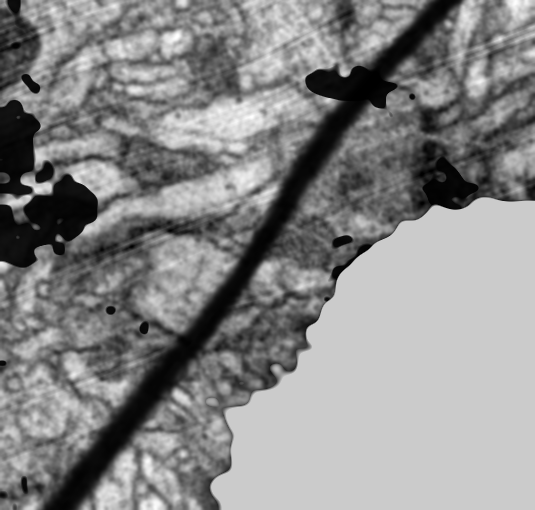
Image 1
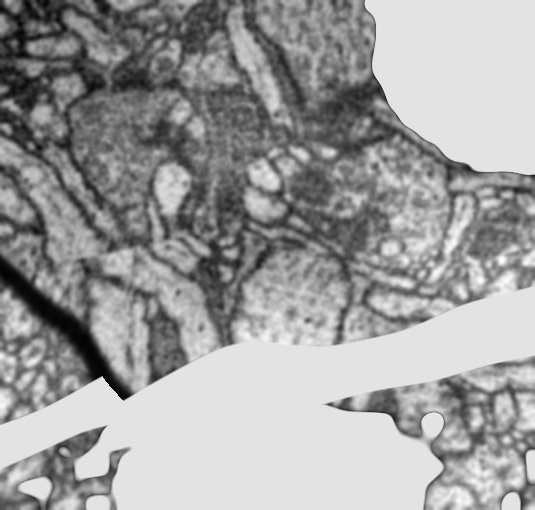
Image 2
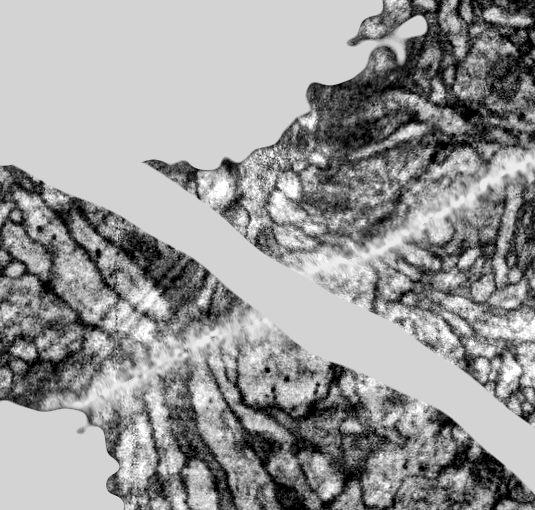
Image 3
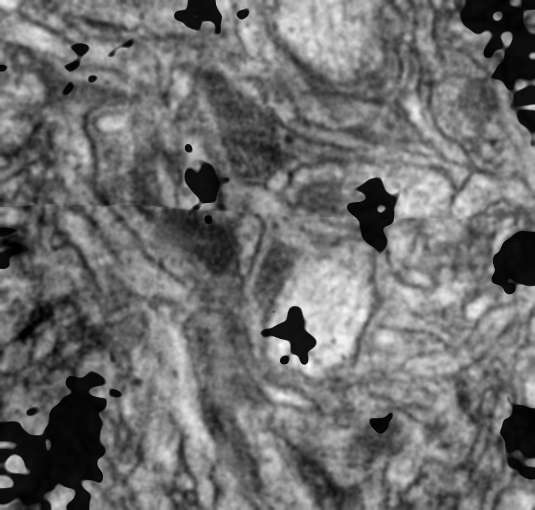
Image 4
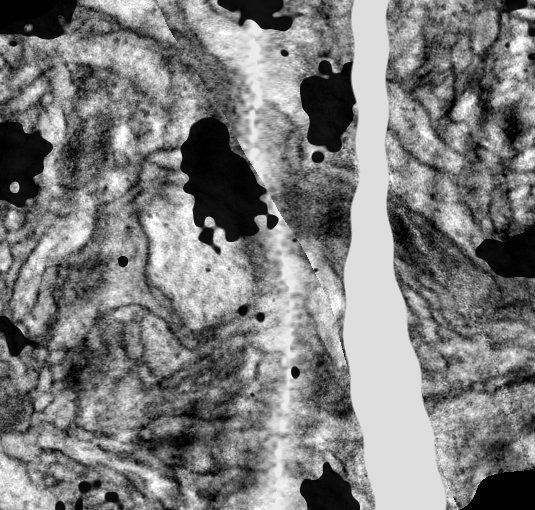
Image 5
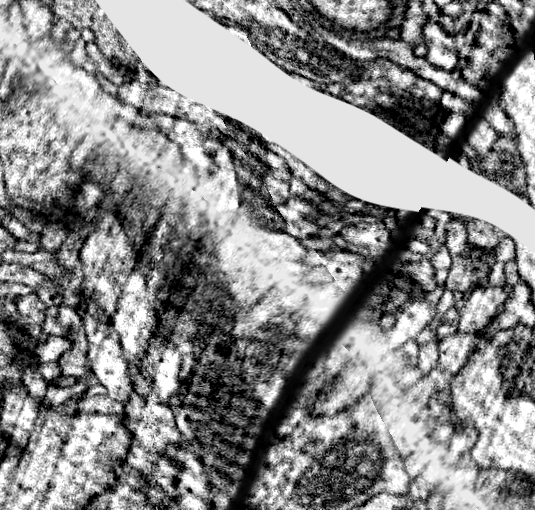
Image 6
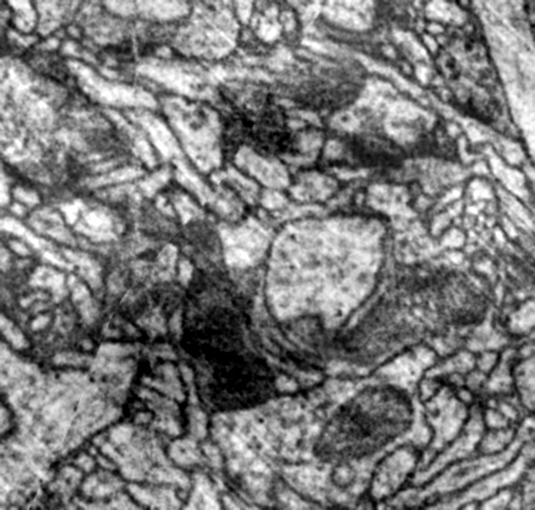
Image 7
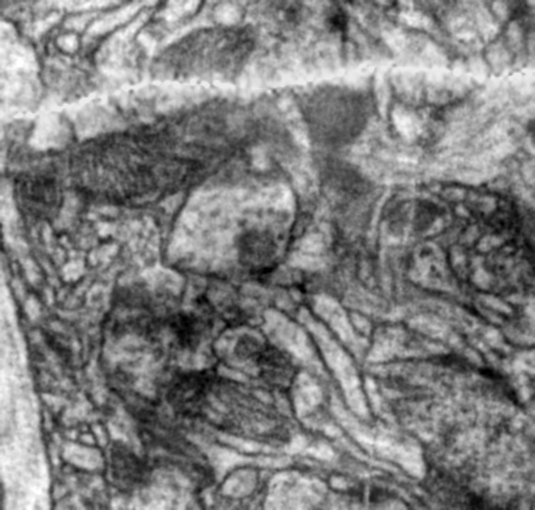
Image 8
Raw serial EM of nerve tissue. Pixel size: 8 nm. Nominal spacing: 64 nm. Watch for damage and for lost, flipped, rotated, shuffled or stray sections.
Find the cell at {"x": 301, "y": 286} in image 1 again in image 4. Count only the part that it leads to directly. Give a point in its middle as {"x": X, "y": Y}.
{"x": 280, "y": 180}

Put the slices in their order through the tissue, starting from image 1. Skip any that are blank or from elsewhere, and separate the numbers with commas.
1, 2, 3, 4, 5, 6, 7, 8

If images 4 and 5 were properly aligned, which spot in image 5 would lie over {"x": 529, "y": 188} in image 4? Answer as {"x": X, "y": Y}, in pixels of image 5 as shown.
{"x": 3, "y": 453}

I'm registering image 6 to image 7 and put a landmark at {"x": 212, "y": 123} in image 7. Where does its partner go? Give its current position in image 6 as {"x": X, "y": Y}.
{"x": 227, "y": 152}

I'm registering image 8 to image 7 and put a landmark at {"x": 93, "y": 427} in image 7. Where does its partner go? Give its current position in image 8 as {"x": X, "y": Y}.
{"x": 487, "y": 94}

